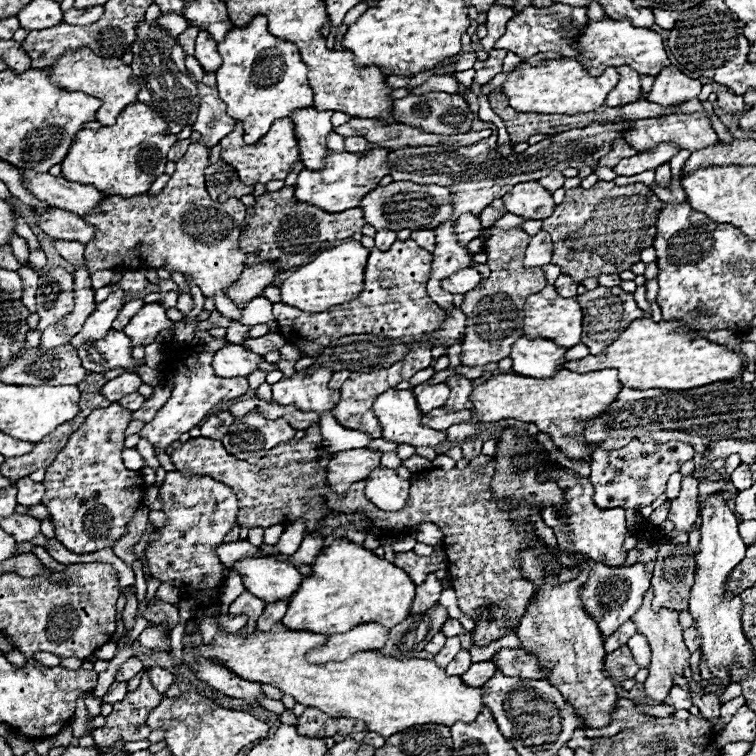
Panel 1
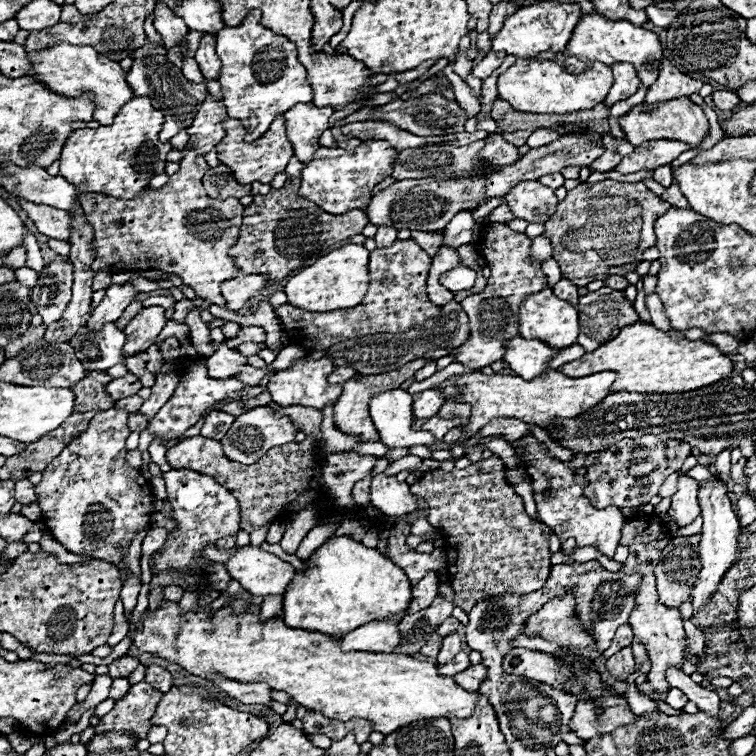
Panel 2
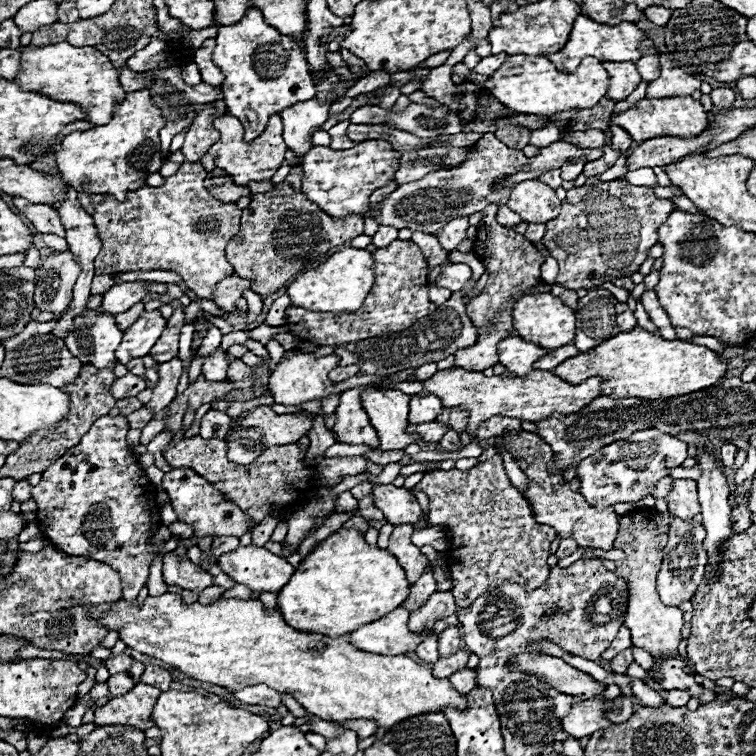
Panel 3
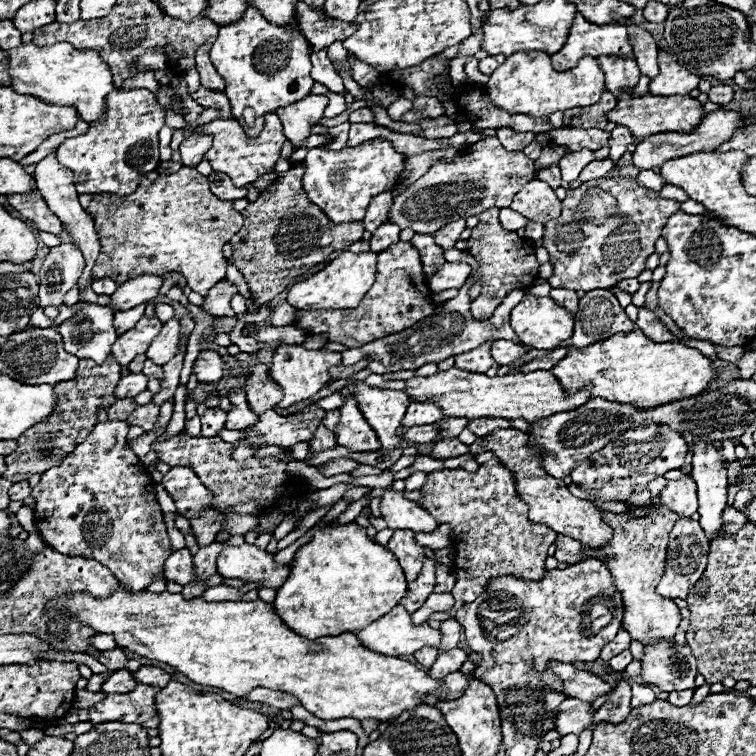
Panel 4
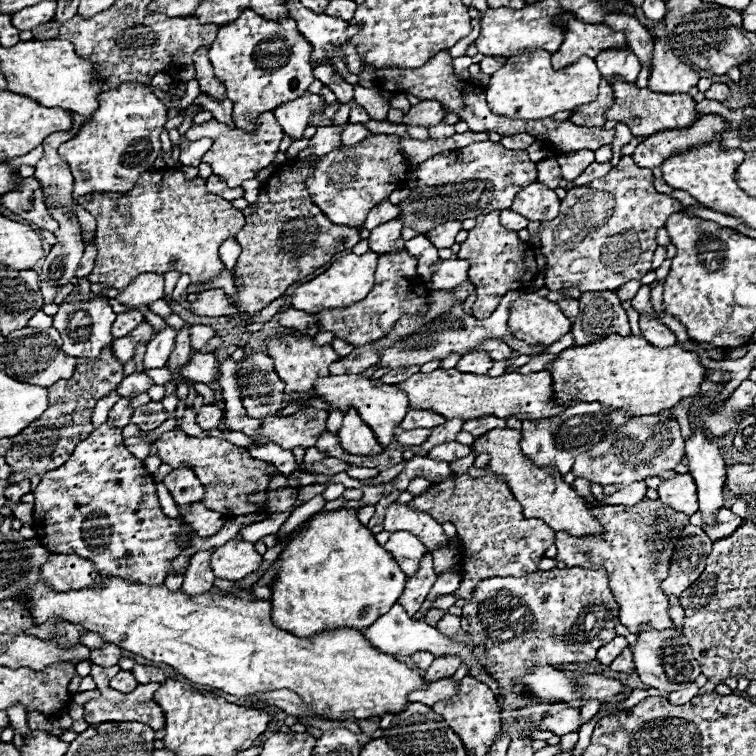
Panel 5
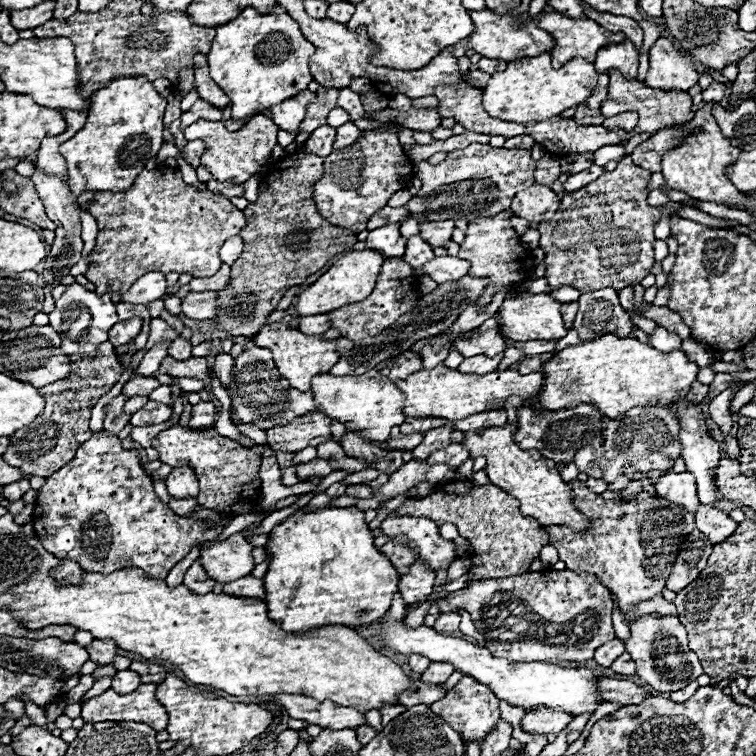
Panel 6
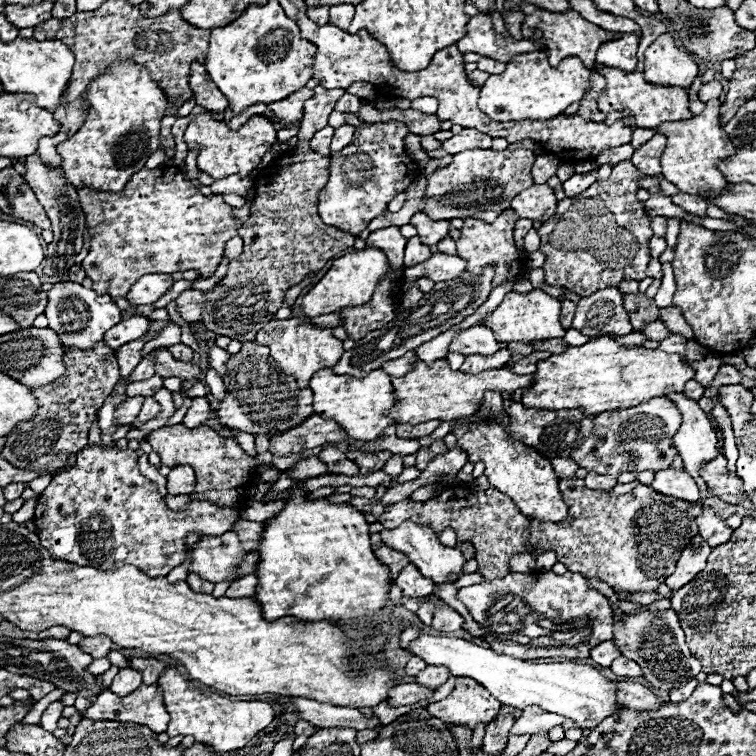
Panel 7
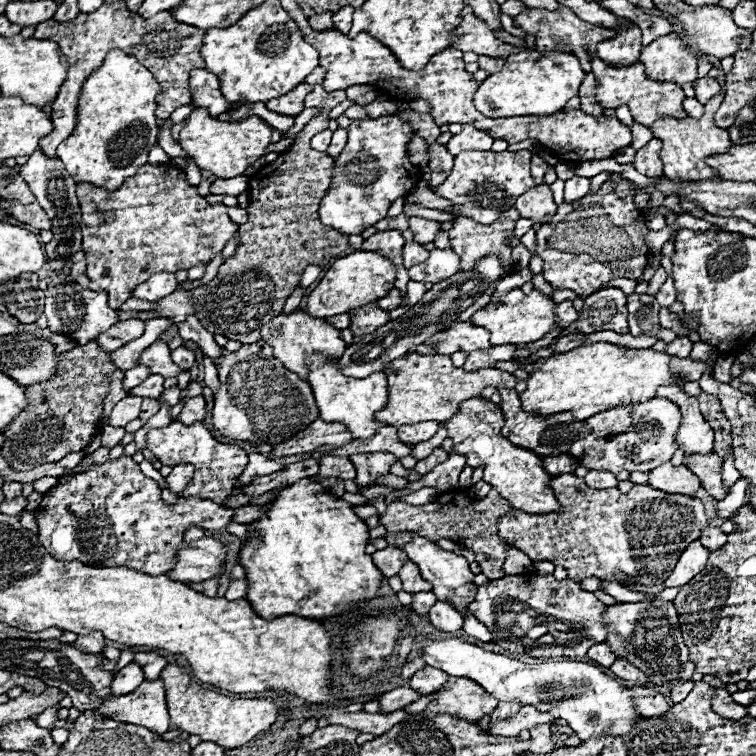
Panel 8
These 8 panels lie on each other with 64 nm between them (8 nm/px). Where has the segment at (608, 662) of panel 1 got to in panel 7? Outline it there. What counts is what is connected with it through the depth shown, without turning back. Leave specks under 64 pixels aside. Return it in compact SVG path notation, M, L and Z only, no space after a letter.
M618 656L618 658L612 662L610 670L612 670L614 674L618 674L618 676L630 676L630 678L640 678L640 676L642 676L642 670L638 668L638 664L632 662L632 660L628 660L626 656Z

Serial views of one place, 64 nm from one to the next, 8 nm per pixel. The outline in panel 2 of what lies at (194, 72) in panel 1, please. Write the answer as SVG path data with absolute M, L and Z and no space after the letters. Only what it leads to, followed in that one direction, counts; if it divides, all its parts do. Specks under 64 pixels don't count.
M186 58L184 66L180 70L182 70L182 74L188 80L192 80L192 82L204 82L204 76L202 76L202 72L200 72L200 68L198 68L198 64L196 64L194 58Z

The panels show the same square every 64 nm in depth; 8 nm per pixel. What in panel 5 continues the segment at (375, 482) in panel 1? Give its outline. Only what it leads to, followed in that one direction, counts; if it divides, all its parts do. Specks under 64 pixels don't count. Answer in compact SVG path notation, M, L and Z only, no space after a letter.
M390 504L390 508L386 510L386 518L384 518L384 530L412 532L426 546L428 554L448 546L448 536L444 536L442 526L430 514L416 512L408 506Z

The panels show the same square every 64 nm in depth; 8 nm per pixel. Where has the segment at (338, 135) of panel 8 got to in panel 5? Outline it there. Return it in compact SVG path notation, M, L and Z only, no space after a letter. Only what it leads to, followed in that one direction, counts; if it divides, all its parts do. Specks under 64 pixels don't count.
M346 124L342 130L342 146L354 146L366 136L370 136L370 132L364 128L364 124Z

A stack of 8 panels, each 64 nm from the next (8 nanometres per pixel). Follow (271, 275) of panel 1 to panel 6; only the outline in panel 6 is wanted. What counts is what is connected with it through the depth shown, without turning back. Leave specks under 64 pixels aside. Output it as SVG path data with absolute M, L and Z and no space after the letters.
M188 292L182 298L182 314L192 320L216 316L216 292Z

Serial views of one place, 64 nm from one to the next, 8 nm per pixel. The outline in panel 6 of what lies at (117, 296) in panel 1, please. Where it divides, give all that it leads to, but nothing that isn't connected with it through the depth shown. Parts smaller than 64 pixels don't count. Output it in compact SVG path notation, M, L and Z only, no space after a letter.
M148 272L140 276L134 286L122 294L122 302L130 304L148 304L154 300L160 300L166 292L166 274L162 272Z

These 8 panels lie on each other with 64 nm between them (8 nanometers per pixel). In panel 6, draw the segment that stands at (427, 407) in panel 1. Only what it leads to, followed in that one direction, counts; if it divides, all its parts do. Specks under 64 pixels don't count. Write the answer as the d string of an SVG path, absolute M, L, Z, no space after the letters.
M406 418L404 424L400 426L402 434L410 434L410 432L428 432L430 428L440 428L442 424L446 424L446 420L442 418Z

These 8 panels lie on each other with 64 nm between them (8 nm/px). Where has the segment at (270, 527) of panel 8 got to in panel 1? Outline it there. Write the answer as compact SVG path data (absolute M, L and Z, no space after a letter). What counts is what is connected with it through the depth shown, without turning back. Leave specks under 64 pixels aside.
M334 540L328 548L320 550L320 554L314 558L310 566L312 572L308 576L302 576L302 584L298 586L298 592L294 592L294 596L290 596L288 600L288 610L282 618L282 624L286 628L332 636L334 632L348 632L350 628L368 622L382 624L384 628L394 628L396 624L408 618L414 600L414 590L416 590L414 582L408 578L404 570L376 556L372 550L366 550L364 546L358 546L348 540Z

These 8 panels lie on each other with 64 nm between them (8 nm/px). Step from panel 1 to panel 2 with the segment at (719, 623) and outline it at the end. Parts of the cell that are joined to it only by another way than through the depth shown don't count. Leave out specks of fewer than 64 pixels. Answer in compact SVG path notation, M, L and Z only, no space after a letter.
M702 480L700 490L698 490L698 500L702 506L702 518L704 518L704 528L702 528L702 540L700 540L700 558L702 558L702 570L698 584L692 590L692 608L700 610L710 596L716 592L724 572L738 560L738 534L740 534L740 524L738 518L732 510L732 504L728 500L728 490L726 482L722 480Z

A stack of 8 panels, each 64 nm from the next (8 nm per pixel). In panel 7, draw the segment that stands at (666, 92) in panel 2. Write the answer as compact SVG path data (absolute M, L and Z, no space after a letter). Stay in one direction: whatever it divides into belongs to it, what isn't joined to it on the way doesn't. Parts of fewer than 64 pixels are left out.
M662 34L644 52L644 76L652 84L690 88L698 76L698 66L690 54L676 46L672 34Z

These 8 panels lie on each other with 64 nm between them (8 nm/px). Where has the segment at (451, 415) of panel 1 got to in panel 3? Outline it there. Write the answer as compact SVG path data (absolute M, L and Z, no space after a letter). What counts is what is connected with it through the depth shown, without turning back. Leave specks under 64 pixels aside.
M426 422L426 424L416 424L416 426L406 428L406 432L416 434L424 442L438 442L448 430L450 428L446 424L442 424L442 422Z

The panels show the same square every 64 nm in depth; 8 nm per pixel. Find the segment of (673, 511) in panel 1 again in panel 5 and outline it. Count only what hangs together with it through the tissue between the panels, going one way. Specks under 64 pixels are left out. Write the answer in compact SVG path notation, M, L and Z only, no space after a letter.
M678 474L676 478L662 480L658 486L658 496L660 500L688 516L698 512L698 502L696 502L696 484L690 474Z

